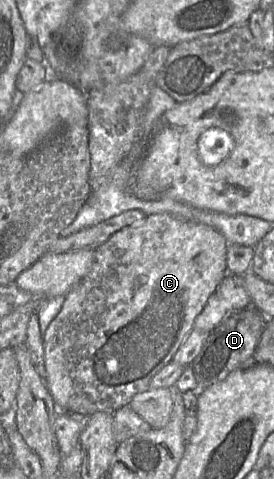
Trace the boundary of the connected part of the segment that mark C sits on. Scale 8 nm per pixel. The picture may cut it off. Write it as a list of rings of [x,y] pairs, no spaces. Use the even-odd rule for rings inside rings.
[[[163,213],[149,215],[140,223],[119,230],[94,249],[94,260],[89,272],[65,295],[60,312],[50,323],[43,336],[47,374],[45,382],[58,410],[78,416],[89,416],[96,412],[114,413],[123,406],[129,406],[136,394],[149,389],[152,377],[165,365],[173,361],[176,352],[194,329],[197,316],[227,275],[227,246],[224,236],[215,228]]]

